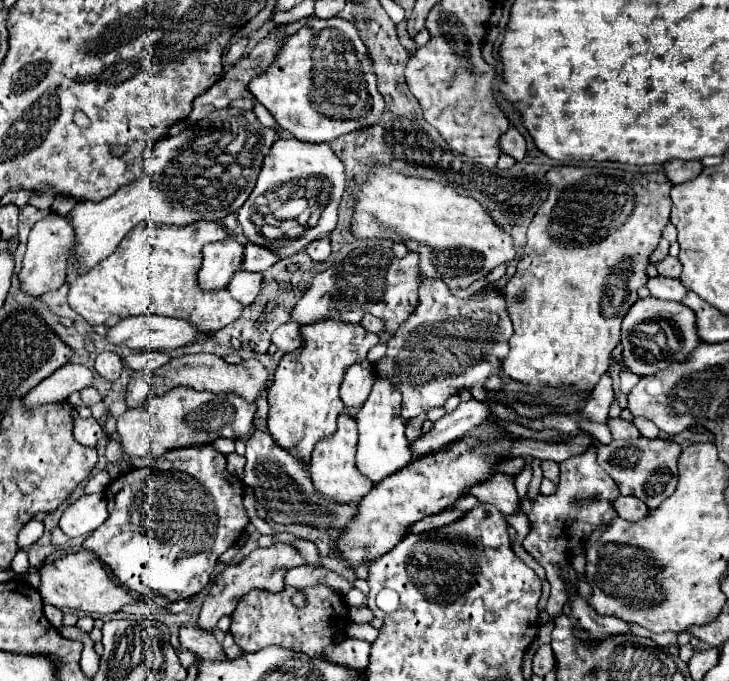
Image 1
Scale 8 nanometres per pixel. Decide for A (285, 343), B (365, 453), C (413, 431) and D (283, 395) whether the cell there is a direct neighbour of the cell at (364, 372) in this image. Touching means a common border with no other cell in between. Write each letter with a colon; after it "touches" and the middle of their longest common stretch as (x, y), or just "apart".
A: apart
B: touches (368, 394)
C: apart
D: touches (343, 380)

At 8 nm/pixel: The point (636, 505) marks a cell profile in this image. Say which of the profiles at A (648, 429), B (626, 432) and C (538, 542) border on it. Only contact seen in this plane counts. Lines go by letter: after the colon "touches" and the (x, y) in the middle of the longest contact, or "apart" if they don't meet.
A: apart
B: apart
C: touches (614, 507)

